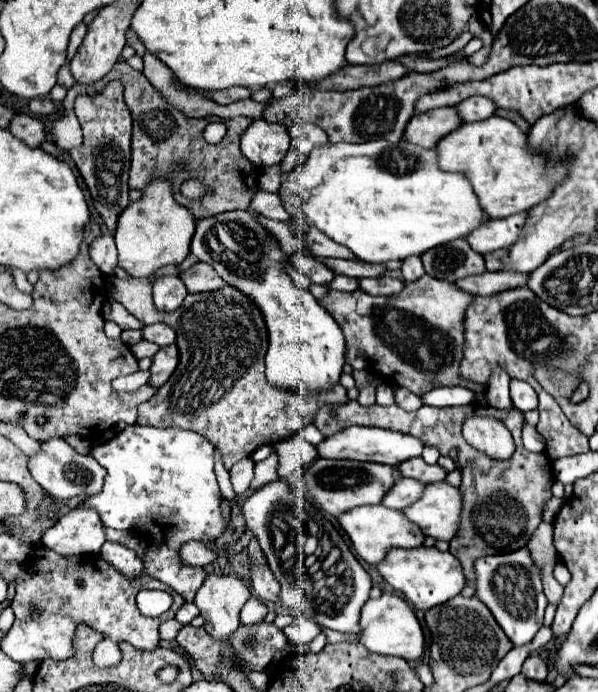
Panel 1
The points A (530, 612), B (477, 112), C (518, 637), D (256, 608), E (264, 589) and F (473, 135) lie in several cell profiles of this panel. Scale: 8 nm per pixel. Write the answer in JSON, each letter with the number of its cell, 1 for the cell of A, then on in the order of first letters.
{"A":1,"B":2,"C":1,"D":3,"E":4,"F":5}

